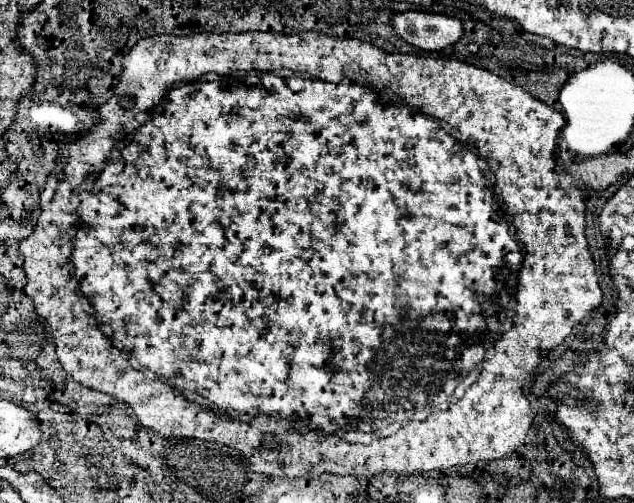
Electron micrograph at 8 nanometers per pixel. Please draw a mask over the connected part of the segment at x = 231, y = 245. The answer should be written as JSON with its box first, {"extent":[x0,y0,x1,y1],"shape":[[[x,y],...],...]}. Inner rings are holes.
{"extent":[19,31,617,477],"shape":[[[249,31],[249,33],[221,33],[221,35],[215,35],[215,33],[209,33],[209,35],[205,35],[205,33],[199,33],[199,35],[187,35],[187,37],[177,37],[177,35],[155,35],[155,37],[145,37],[145,39],[141,39],[141,41],[139,41],[139,43],[137,43],[137,45],[135,45],[135,47],[133,47],[133,49],[131,49],[131,51],[129,51],[129,53],[127,53],[127,55],[125,55],[125,57],[123,57],[123,73],[121,73],[121,77],[119,77],[119,83],[117,83],[117,87],[115,87],[115,93],[113,93],[113,97],[111,97],[111,99],[109,99],[109,101],[107,101],[107,103],[105,103],[105,105],[101,105],[101,107],[99,107],[99,113],[101,113],[101,125],[99,125],[99,127],[93,127],[93,129],[91,129],[91,131],[87,131],[87,133],[83,133],[83,137],[81,137],[81,139],[79,139],[79,141],[75,141],[75,143],[71,143],[71,145],[63,145],[63,147],[59,147],[59,151],[61,151],[61,155],[59,155],[59,161],[57,161],[57,167],[55,167],[55,171],[53,171],[53,173],[51,173],[51,175],[49,175],[49,179],[47,179],[47,185],[45,185],[45,191],[43,191],[43,193],[41,193],[41,215],[39,215],[39,221],[37,221],[37,229],[35,229],[35,231],[33,231],[33,235],[31,235],[31,237],[27,237],[27,239],[23,239],[23,241],[21,241],[21,243],[19,243],[19,251],[21,251],[21,253],[23,253],[23,257],[25,257],[25,263],[23,263],[23,271],[25,271],[25,275],[27,275],[27,285],[25,285],[25,293],[27,293],[27,295],[29,295],[29,297],[31,297],[31,299],[33,299],[33,301],[35,301],[35,311],[37,311],[37,313],[39,313],[39,315],[41,315],[41,317],[45,317],[45,321],[47,321],[47,323],[49,323],[49,325],[51,325],[51,329],[53,329],[53,337],[55,337],[55,347],[57,347],[57,359],[59,359],[59,361],[61,361],[61,365],[63,365],[63,369],[65,369],[65,371],[67,371],[67,373],[69,373],[69,375],[71,375],[71,377],[73,377],[73,379],[75,379],[75,381],[79,381],[79,383],[81,383],[81,385],[85,385],[85,387],[91,387],[91,389],[95,389],[95,391],[103,391],[103,393],[109,393],[109,395],[113,395],[113,397],[115,397],[115,399],[119,399],[119,401],[123,401],[123,403],[127,403],[127,405],[129,405],[129,407],[133,407],[133,411],[135,411],[135,415],[137,415],[137,419],[139,419],[139,423],[141,423],[141,425],[143,425],[143,427],[149,427],[149,429],[153,429],[153,431],[157,431],[157,433],[161,433],[161,435],[163,435],[163,437],[195,437],[195,439],[205,439],[205,441],[215,441],[215,443],[223,443],[223,445],[231,445],[231,447],[235,447],[235,449],[237,449],[237,451],[241,451],[241,453],[243,453],[243,455],[245,455],[245,457],[247,457],[247,459],[249,459],[249,461],[251,461],[251,465],[253,465],[253,471],[257,471],[257,473],[263,473],[263,475],[275,475],[275,477],[299,477],[299,475],[303,475],[303,473],[305,473],[305,471],[321,471],[321,469],[323,469],[323,471],[331,471],[331,473],[335,473],[335,475],[355,475],[355,477],[367,477],[367,475],[377,475],[377,473],[419,473],[419,471],[433,471],[433,469],[439,469],[439,471],[443,471],[443,469],[449,469],[449,467],[453,467],[453,465],[478,465],[478,464],[479,464],[479,463],[483,463],[483,462],[486,462],[486,463],[487,463],[487,461],[495,461],[495,459],[503,459],[503,455],[507,455],[507,453],[509,453],[509,451],[515,451],[515,447],[517,447],[517,445],[519,445],[519,443],[521,443],[521,441],[523,441],[523,439],[525,439],[525,437],[526,437],[526,435],[527,435],[527,431],[528,431],[528,433],[529,433],[529,431],[531,431],[531,429],[533,429],[533,425],[535,425],[535,418],[534,418],[534,420],[533,420],[533,417],[537,417],[537,415],[536,415],[536,416],[535,416],[535,415],[533,415],[533,411],[531,411],[531,409],[533,409],[533,407],[529,407],[529,401],[527,401],[527,399],[525,399],[525,395],[523,395],[523,389],[521,389],[521,387],[523,387],[523,383],[525,383],[525,379],[527,379],[527,375],[529,375],[529,373],[531,373],[531,371],[533,371],[533,369],[535,369],[535,367],[537,367],[537,363],[539,363],[539,361],[541,361],[541,357],[543,357],[543,353],[547,353],[547,351],[551,351],[551,349],[555,349],[555,347],[557,347],[557,345],[559,345],[559,343],[563,343],[563,339],[565,339],[565,337],[567,337],[567,335],[569,335],[569,333],[571,333],[571,329],[573,329],[573,327],[575,327],[575,325],[577,325],[577,323],[579,323],[579,321],[581,321],[581,319],[583,319],[583,317],[585,317],[585,315],[587,315],[587,313],[589,313],[589,309],[595,309],[595,307],[597,307],[597,305],[599,305],[599,303],[601,303],[601,299],[603,299],[603,293],[601,293],[601,287],[599,287],[599,279],[597,279],[597,275],[595,275],[595,265],[593,265],[593,259],[591,259],[591,253],[589,253],[589,249],[587,249],[587,247],[585,247],[585,245],[587,245],[587,217],[585,217],[585,213],[587,213],[587,203],[589,203],[589,207],[593,207],[593,215],[597,215],[597,225],[599,225],[599,220],[598,220],[598,217],[599,217],[599,214],[600,214],[600,212],[601,212],[601,209],[602,209],[602,207],[603,207],[603,206],[604,206],[604,204],[605,204],[605,203],[606,203],[606,201],[607,201],[607,199],[609,199],[609,198],[610,198],[610,197],[611,197],[611,196],[612,196],[612,195],[613,195],[613,194],[614,194],[614,193],[615,193],[615,192],[616,192],[616,191],[617,191],[617,187],[616,187],[616,186],[615,186],[615,185],[611,185],[611,186],[609,186],[609,188],[608,188],[608,189],[607,189],[607,190],[605,190],[605,191],[602,191],[602,192],[597,192],[597,191],[581,191],[581,189],[577,189],[577,187],[573,187],[573,179],[571,179],[571,177],[569,177],[569,175],[567,175],[567,173],[559,173],[559,171],[557,171],[557,165],[555,165],[555,145],[557,145],[557,133],[559,133],[559,129],[561,129],[561,127],[563,127],[563,125],[565,125],[565,119],[563,119],[563,115],[561,115],[561,113],[559,113],[559,111],[555,111],[555,109],[553,109],[553,107],[549,107],[549,105],[545,105],[545,103],[541,103],[541,101],[539,101],[539,99],[535,99],[535,97],[531,97],[531,95],[529,95],[529,93],[527,93],[527,91],[523,91],[523,89],[521,89],[521,87],[519,87],[519,85],[515,85],[515,83],[511,83],[511,81],[507,81],[507,79],[503,79],[503,77],[497,77],[497,75],[495,75],[495,73],[491,73],[491,71],[487,71],[487,69],[481,69],[481,67],[475,67],[475,65],[469,65],[469,63],[463,63],[463,61],[455,61],[455,59],[441,59],[441,57],[437,57],[437,59],[431,59],[431,57],[417,57],[417,55],[391,55],[391,53],[385,53],[385,51],[383,51],[383,49],[379,49],[379,47],[375,47],[375,45],[371,45],[371,43],[363,43],[363,41],[359,41],[359,39],[335,39],[335,37],[327,37],[327,35],[317,35],[317,33],[301,33],[301,35],[281,35],[281,33],[259,33],[259,31]],[[251,69],[255,69],[255,71],[261,71],[261,73],[263,73],[263,75],[245,75],[245,77],[221,77],[221,79],[217,79],[217,81],[197,81],[197,83],[187,83],[187,85],[183,85],[183,87],[177,87],[177,89],[173,89],[173,85],[175,85],[175,83],[185,83],[185,81],[195,81],[195,79],[197,79],[197,77],[201,77],[201,75],[203,75],[203,73],[211,73],[211,71],[213,71],[213,73],[237,73],[237,71],[251,71]],[[282,69],[289,69],[289,71],[293,71],[293,73],[307,73],[307,75],[309,75],[309,77],[313,77],[313,79],[307,79],[307,77],[289,77],[289,79],[281,79],[281,77],[282,77]],[[383,89],[387,89],[387,91],[389,91],[389,93],[393,93],[393,95],[395,95],[395,97],[387,97],[387,95],[383,95],[383,93],[377,93],[377,92],[380,92],[380,91],[381,91],[381,90],[383,90]],[[165,93],[169,93],[169,99],[165,99],[165,101],[163,101],[163,103],[161,103],[161,105],[159,105],[159,107],[157,107],[157,109],[155,109],[155,117],[153,117],[153,113],[151,113],[151,111],[153,111],[153,105],[157,105],[157,101],[161,101],[161,97],[165,97]],[[399,99],[401,99],[401,101],[403,101],[403,105],[391,105],[391,103],[385,103],[385,101],[399,101]],[[129,133],[133,133],[133,143],[129,143],[129,145],[127,145],[127,147],[125,147],[125,149],[123,149],[123,157],[121,157],[121,159],[119,159],[119,161],[113,161],[113,157],[117,157],[117,149],[121,149],[121,141],[125,141],[125,137],[129,137]],[[487,161],[489,161],[489,167],[490,167],[490,168],[491,168],[491,171],[489,171],[489,172],[491,172],[491,174],[490,174],[490,175],[489,175],[489,173],[488,173],[488,175],[486,175],[486,176],[487,176],[487,178],[488,178],[488,180],[489,180],[489,181],[491,181],[491,183],[493,183],[493,187],[494,187],[494,193],[493,193],[493,189],[491,189],[491,187],[489,187],[489,181],[487,181],[487,179],[485,179],[485,173],[483,173],[483,171],[485,171],[485,169],[487,169]],[[295,169],[305,169],[305,171],[301,171],[301,173],[303,173],[303,175],[301,175],[301,177],[305,177],[305,179],[309,179],[309,181],[305,181],[305,191],[301,191],[301,189],[299,189],[299,191],[293,191],[293,193],[291,193],[291,185],[289,185],[289,181],[291,181],[291,179],[289,179],[289,175],[291,175],[291,177],[293,177],[293,171],[295,171]],[[84,190],[86,190],[86,191],[89,191],[89,193],[83,193],[83,195],[81,195],[81,205],[79,205],[79,209],[77,209],[77,194],[79,194],[79,193],[80,193],[80,192],[81,192],[81,191],[84,191]],[[73,209],[77,209],[77,215],[79,215],[79,231],[77,231],[77,217],[73,217]],[[507,220],[508,220],[508,221],[510,221],[510,223],[513,223],[513,225],[515,225],[515,229],[517,229],[517,237],[519,237],[519,241],[521,241],[521,243],[523,243],[523,247],[525,247],[525,257],[523,257],[523,251],[521,251],[521,245],[519,245],[519,241],[515,241],[515,239],[513,239],[513,237],[511,237],[511,235],[509,235],[509,223],[507,223]],[[77,279],[79,279],[79,283],[81,283],[81,291],[83,291],[83,293],[85,293],[85,295],[87,295],[87,297],[89,297],[89,299],[91,299],[91,303],[93,303],[93,307],[95,307],[95,315],[89,315],[89,313],[85,313],[85,309],[83,309],[83,307],[81,307],[81,297],[79,297],[79,295],[77,295],[77,287],[79,287],[79,283],[77,283]],[[475,315],[483,315],[483,321],[477,321],[477,319],[475,319]],[[97,321],[99,321],[99,323],[101,323],[101,321],[103,321],[103,323],[107,323],[107,325],[111,325],[111,327],[113,327],[113,339],[117,339],[117,341],[121,341],[121,343],[123,343],[123,347],[125,347],[125,349],[127,349],[127,351],[131,351],[131,355],[133,355],[133,357],[135,357],[135,359],[137,359],[137,361],[139,361],[139,365],[141,365],[141,367],[145,367],[145,369],[149,369],[149,371],[153,371],[153,373],[155,373],[155,375],[159,375],[159,377],[165,377],[165,379],[167,379],[167,381],[169,381],[169,383],[171,383],[171,385],[173,385],[173,387],[177,387],[177,389],[179,389],[179,391],[195,391],[195,393],[199,393],[199,395],[201,395],[201,397],[205,397],[205,399],[209,399],[209,403],[211,403],[211,407],[217,407],[217,411],[219,411],[219,413],[225,413],[225,415],[227,415],[227,417],[241,417],[241,415],[251,415],[251,417],[255,417],[255,415],[261,415],[261,413],[265,413],[265,415],[277,415],[277,417],[265,417],[265,415],[261,415],[261,417],[255,417],[255,419],[253,419],[253,421],[249,421],[249,423],[243,423],[243,421],[237,421],[237,419],[227,419],[227,417],[217,417],[217,415],[215,415],[215,413],[213,413],[213,409],[209,409],[209,407],[201,407],[201,405],[197,405],[197,403],[195,403],[195,401],[189,401],[189,399],[185,399],[185,397],[183,397],[183,395],[181,395],[181,393],[177,393],[177,391],[175,391],[175,389],[173,389],[173,387],[169,387],[169,385],[165,385],[165,383],[161,383],[161,381],[159,381],[159,379],[153,379],[153,381],[149,381],[149,379],[145,379],[145,375],[143,375],[143,373],[141,373],[141,371],[137,371],[137,369],[133,369],[133,367],[131,367],[131,363],[129,363],[129,359],[131,359],[131,357],[129,357],[129,353],[127,353],[127,351],[123,351],[123,349],[117,349],[117,347],[115,347],[115,345],[113,345],[113,339],[109,339],[109,337],[105,337],[105,335],[103,335],[103,331],[101,331],[101,329],[99,329],[99,325],[97,325]],[[467,377],[477,377],[477,381],[475,381],[475,383],[473,383],[473,385],[471,385],[471,387],[469,387],[469,389],[467,389],[467,385],[469,385],[469,383],[467,383]],[[281,417],[283,417],[283,419],[303,419],[303,421],[309,421],[309,423],[313,423],[313,427],[315,427],[315,429],[317,429],[317,431],[323,431],[323,433],[345,433],[345,431],[351,431],[351,429],[353,429],[353,431],[371,431],[371,432],[369,432],[369,433],[368,433],[368,444],[369,444],[369,445],[368,445],[368,444],[364,444],[364,445],[361,445],[361,443],[349,443],[349,441],[347,441],[347,439],[341,439],[341,437],[337,437],[337,435],[319,435],[319,433],[315,433],[315,431],[309,431],[309,433],[305,433],[305,435],[303,435],[303,433],[299,433],[299,431],[295,431],[295,429],[293,429],[293,427],[289,427],[289,423],[287,423],[287,421],[281,421]]]}

